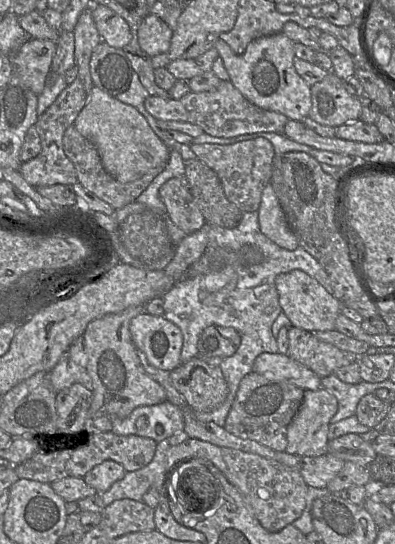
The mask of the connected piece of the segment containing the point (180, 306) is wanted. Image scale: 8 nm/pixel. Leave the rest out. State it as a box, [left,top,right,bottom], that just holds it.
[163,212,333,396]

